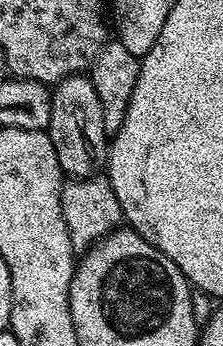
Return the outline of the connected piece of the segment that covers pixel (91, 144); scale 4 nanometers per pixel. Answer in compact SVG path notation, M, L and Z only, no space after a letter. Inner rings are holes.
M74 73L72 77L64 77L58 85L52 86L51 92L53 110L47 132L51 147L55 147L62 174L69 179L98 176L109 155L111 134L105 130L103 103L99 103L92 76Z

